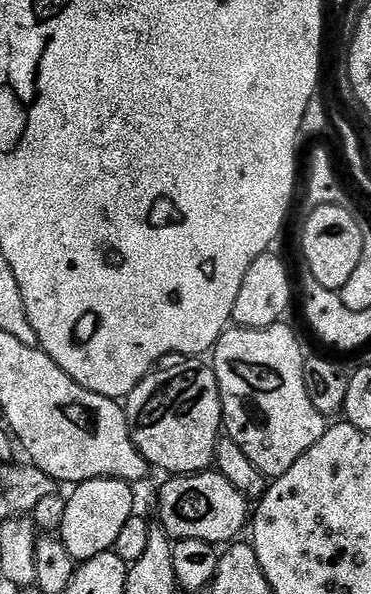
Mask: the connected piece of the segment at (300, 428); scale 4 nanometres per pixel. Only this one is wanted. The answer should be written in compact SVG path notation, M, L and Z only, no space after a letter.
M284 324L260 330L228 328L215 341L213 365L223 405L226 437L232 438L268 480L280 478L321 436L328 419L313 408L305 392L305 353L299 338Z

